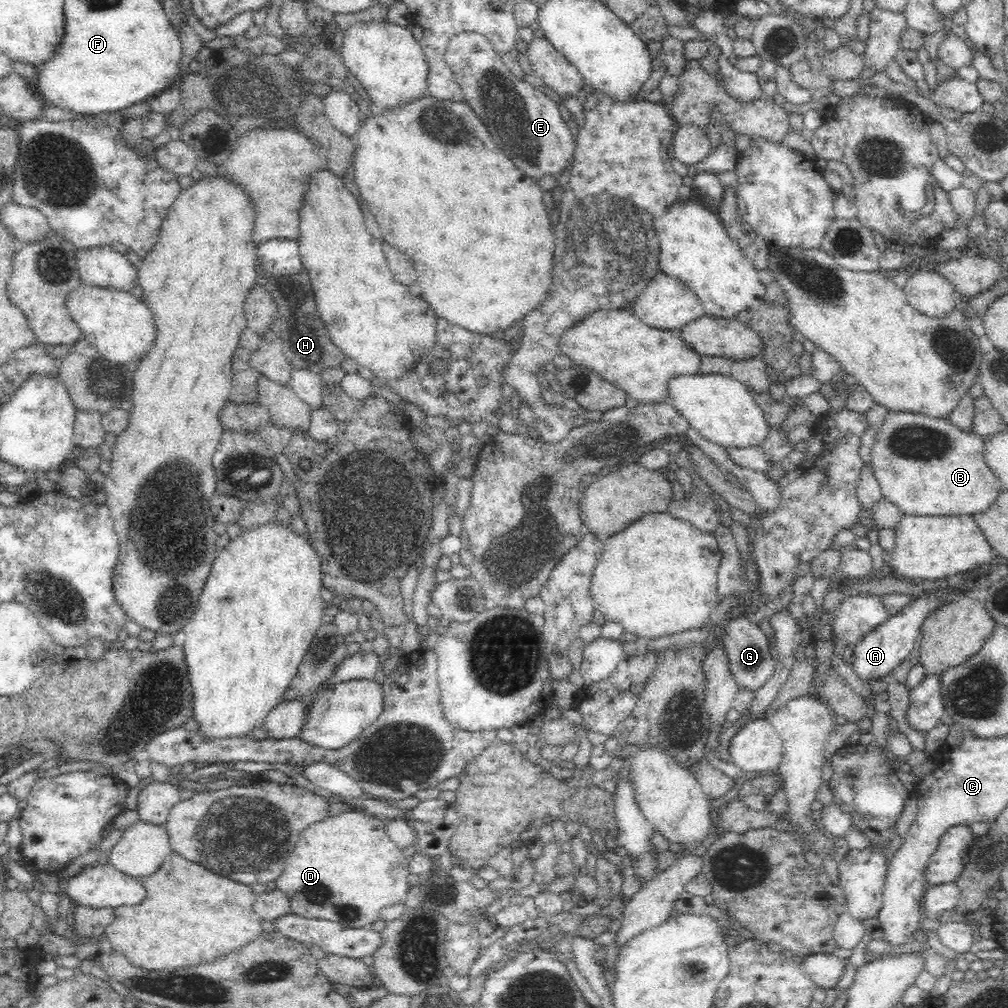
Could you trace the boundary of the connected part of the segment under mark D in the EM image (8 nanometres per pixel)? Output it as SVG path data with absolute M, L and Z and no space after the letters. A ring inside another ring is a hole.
M358 810L358 812L342 812L342 814L332 813L328 818L324 818L322 822L316 822L316 824L312 824L310 828L306 828L306 830L302 832L302 836L300 836L296 848L292 850L286 860L283 874L275 882L276 885L278 885L277 889L289 897L293 914L298 914L305 918L336 922L341 927L367 928L381 918L381 911L383 909L399 904L405 899L405 894L409 888L408 876L410 870L408 869L406 858L402 855L402 851L403 850L388 837L385 820L382 817L367 813L364 810Z

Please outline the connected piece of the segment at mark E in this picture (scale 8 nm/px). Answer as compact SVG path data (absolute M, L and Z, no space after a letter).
M458 31L448 40L444 51L445 64L452 71L454 80L463 94L463 101L476 113L486 125L492 140L498 148L514 162L530 178L558 178L566 172L575 160L577 137L574 128L568 127L558 111L558 105L551 100L542 89L520 79L504 64L502 57L496 52L493 44L476 31Z

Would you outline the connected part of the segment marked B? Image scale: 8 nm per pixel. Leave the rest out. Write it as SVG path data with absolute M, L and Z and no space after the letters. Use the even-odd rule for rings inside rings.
M889 411L877 427L869 454L871 467L883 499L889 500L903 515L958 516L986 510L1002 491L1000 481L983 459L983 437L960 431L949 421L940 421L913 413Z

